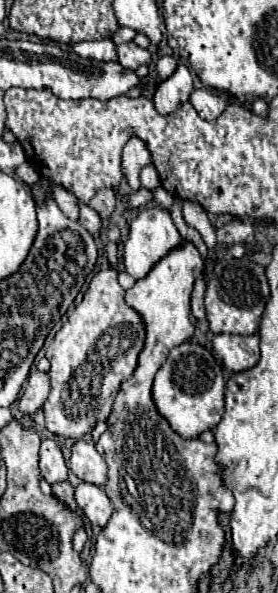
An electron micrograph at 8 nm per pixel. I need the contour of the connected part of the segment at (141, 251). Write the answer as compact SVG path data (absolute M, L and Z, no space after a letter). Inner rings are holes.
M161 207L145 209L129 225L129 235L127 235L127 241L123 245L123 265L125 265L125 271L133 279L143 279L167 253L171 253L173 249L181 247L183 243L185 243L185 239L179 235L177 227L173 225L167 209L161 209Z

